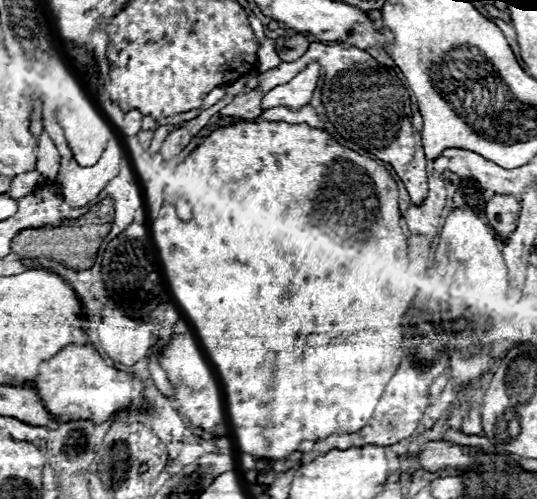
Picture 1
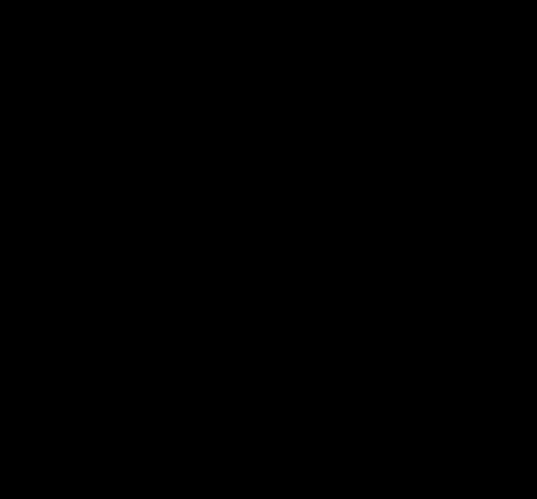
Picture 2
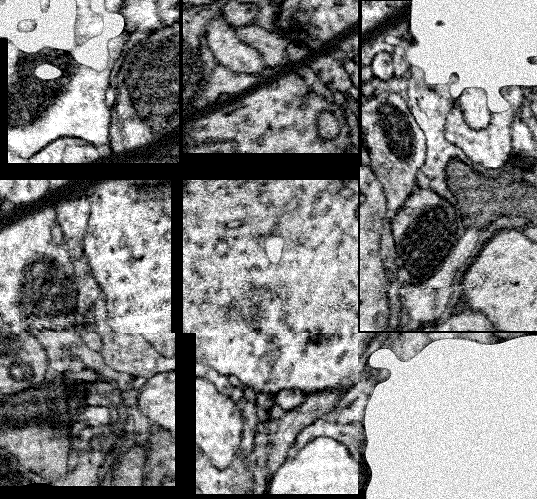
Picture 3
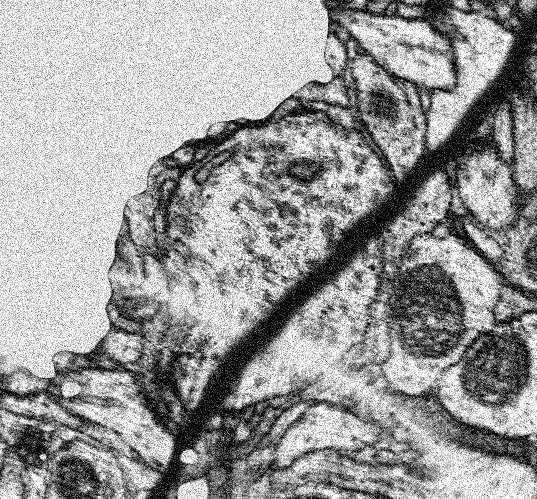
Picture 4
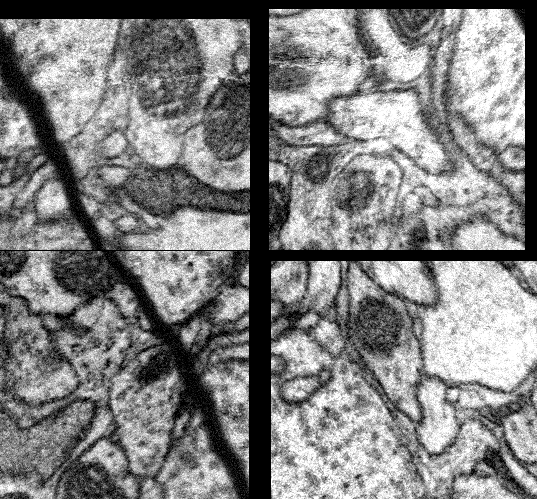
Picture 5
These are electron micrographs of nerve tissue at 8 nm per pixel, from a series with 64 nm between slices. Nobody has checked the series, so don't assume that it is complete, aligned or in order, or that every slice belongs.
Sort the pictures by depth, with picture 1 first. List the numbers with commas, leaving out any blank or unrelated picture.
1, 3, 5, 4

